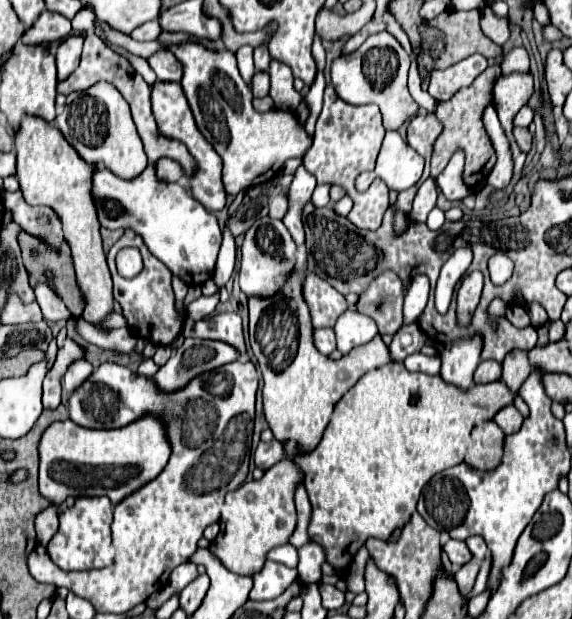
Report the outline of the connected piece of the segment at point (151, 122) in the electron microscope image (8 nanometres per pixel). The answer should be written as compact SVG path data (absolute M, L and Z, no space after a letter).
M87 34L87 36L85 36L85 44L83 44L83 54L81 54L81 64L79 64L79 68L71 74L71 78L59 82L57 90L67 96L67 94L71 94L71 92L85 90L87 86L93 86L93 84L97 84L97 82L101 82L101 80L103 80L103 82L109 82L111 86L115 86L115 88L121 92L121 96L129 102L131 114L133 114L133 122L135 122L137 132L139 132L139 136L141 136L141 140L143 140L145 154L147 154L147 158L149 158L149 162L157 162L159 158L171 158L171 160L175 160L175 162L179 162L179 164L183 166L187 178L189 178L191 174L195 174L197 162L193 160L193 156L189 154L189 150L187 150L181 142L177 142L177 140L173 140L173 138L167 138L167 136L163 136L163 134L159 132L157 122L155 122L153 112L151 112L151 100L149 100L149 98L151 98L151 88L147 86L147 82L143 80L143 76L129 64L127 58L123 58L121 54L117 54L117 52L113 52L109 46L105 46L105 42L103 42L99 36Z

